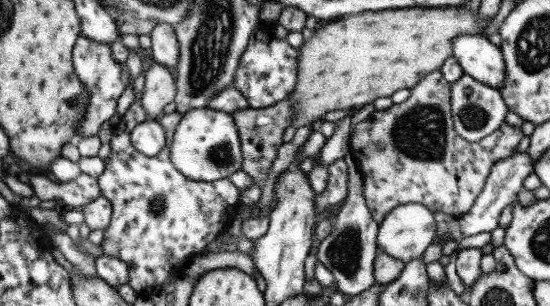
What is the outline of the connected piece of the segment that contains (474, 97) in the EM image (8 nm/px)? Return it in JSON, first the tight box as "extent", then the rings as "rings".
{"extent":[451,73,508,142],"rings":[[[464,73],[451,83],[451,113],[455,131],[464,140],[478,142],[498,130],[506,120],[508,107],[499,89],[490,88]]]}

